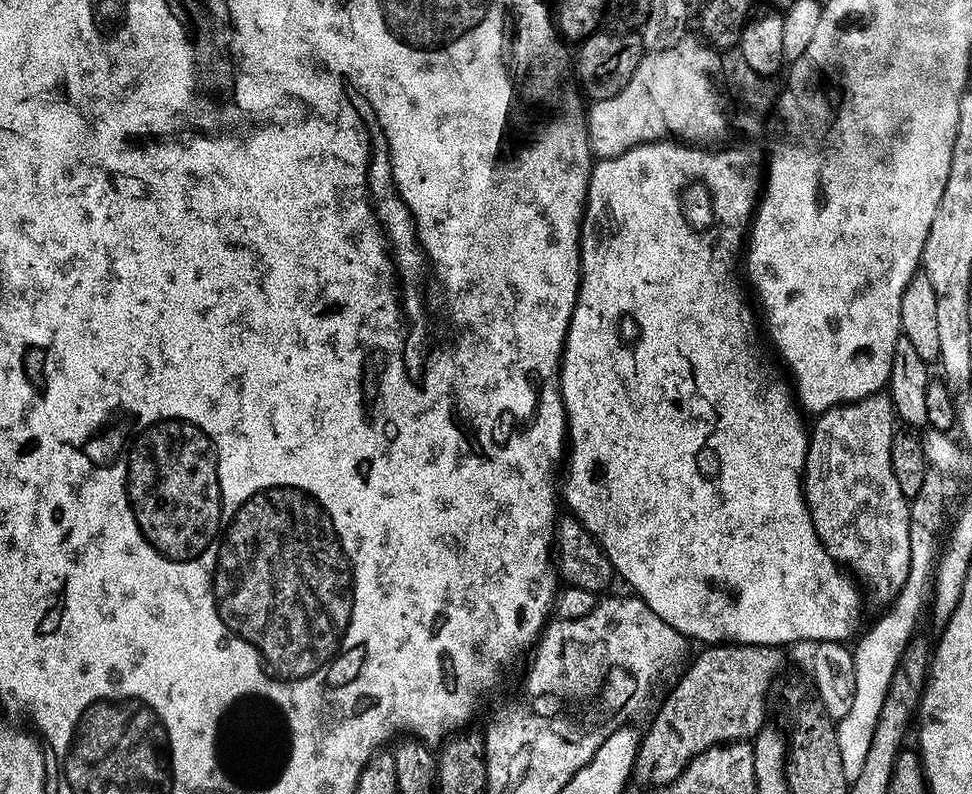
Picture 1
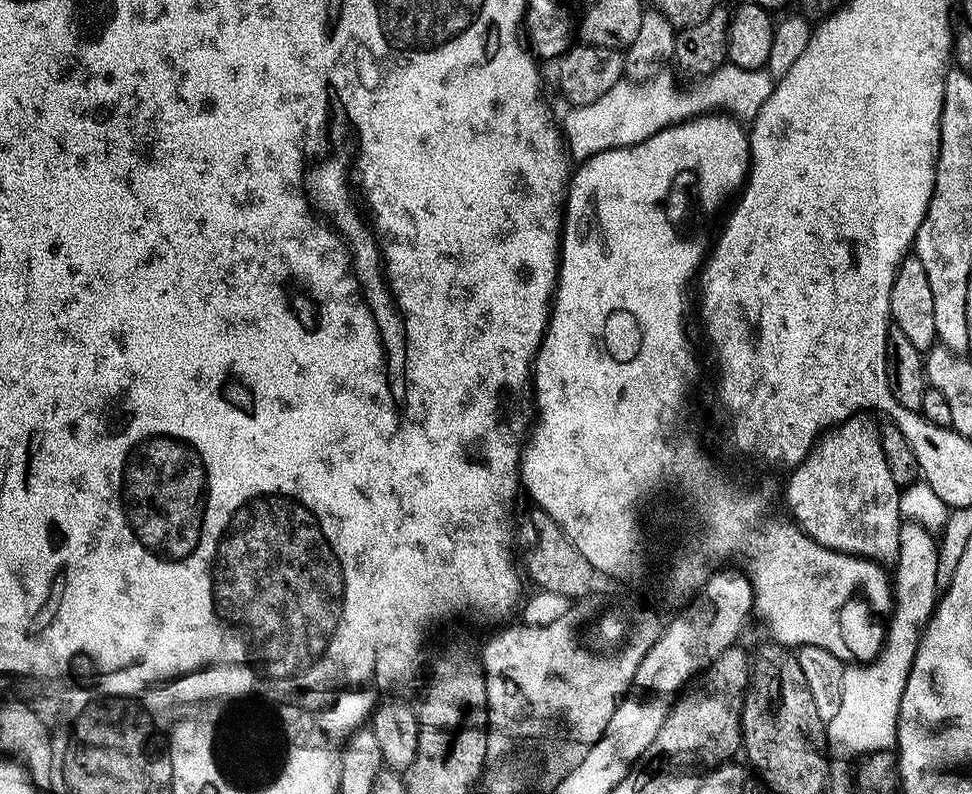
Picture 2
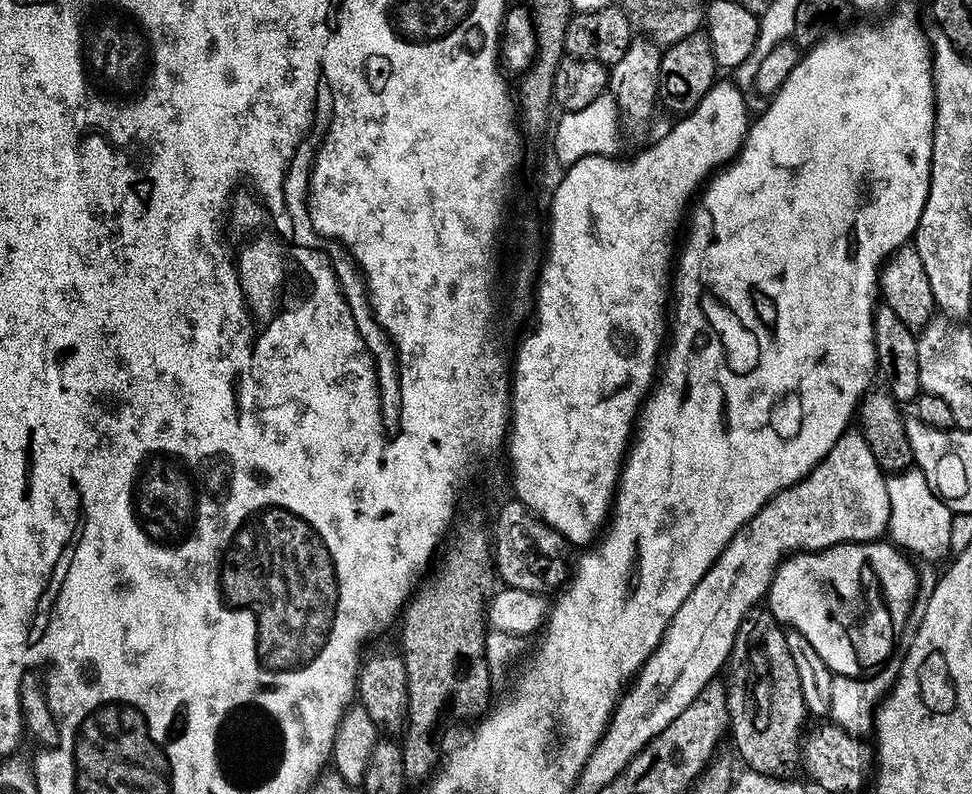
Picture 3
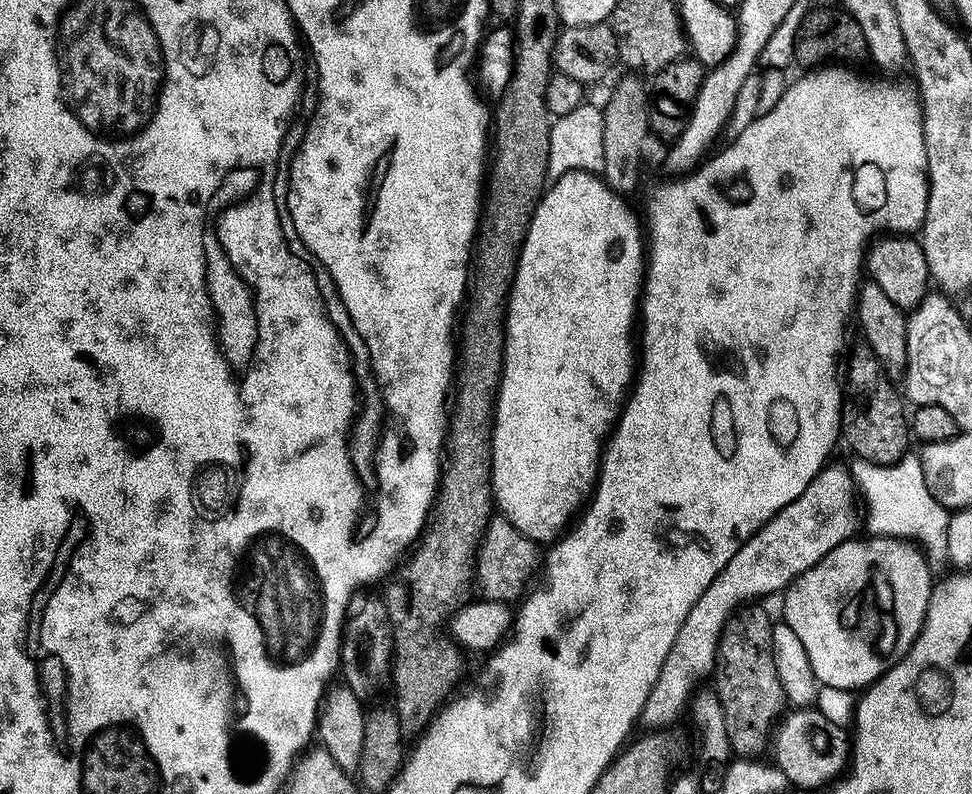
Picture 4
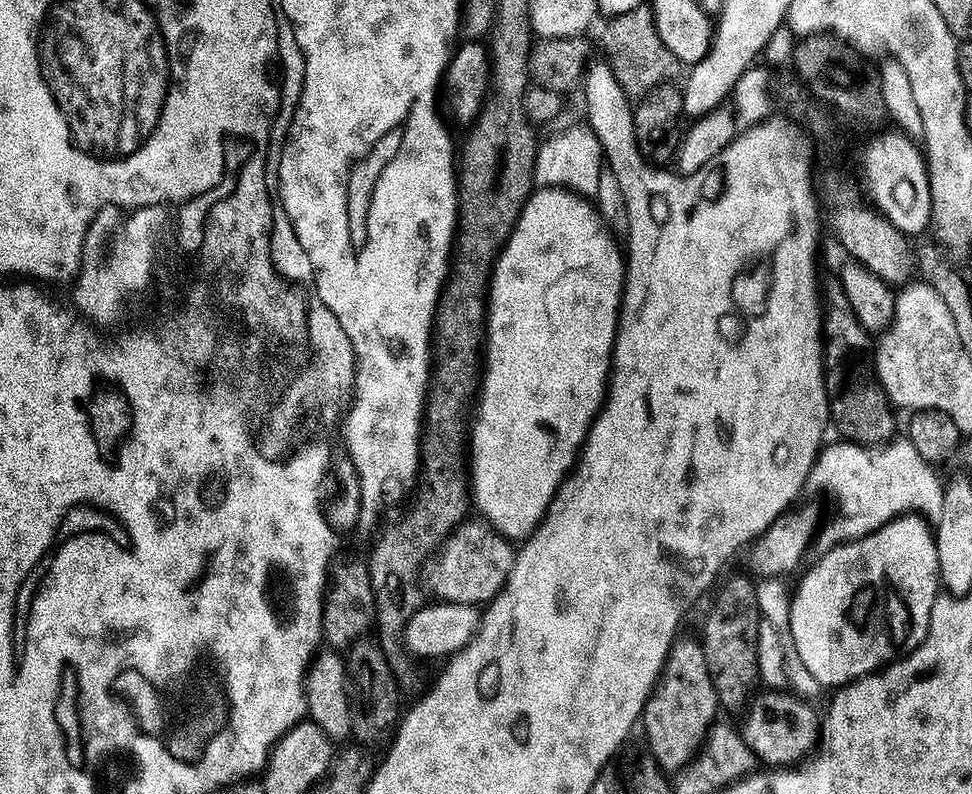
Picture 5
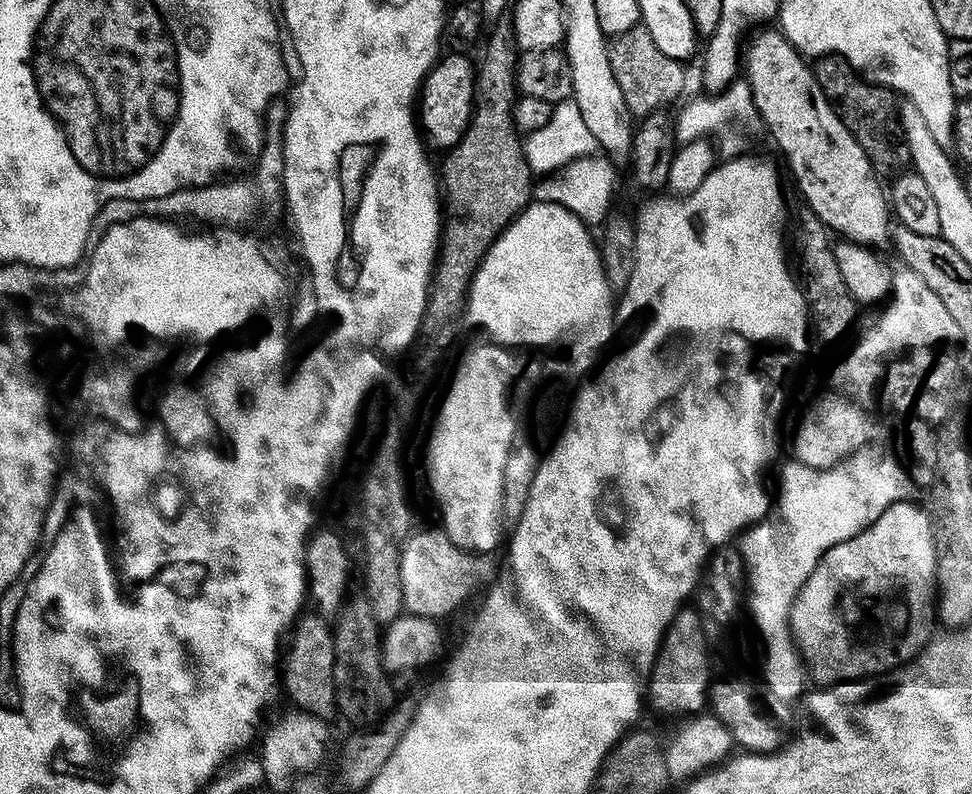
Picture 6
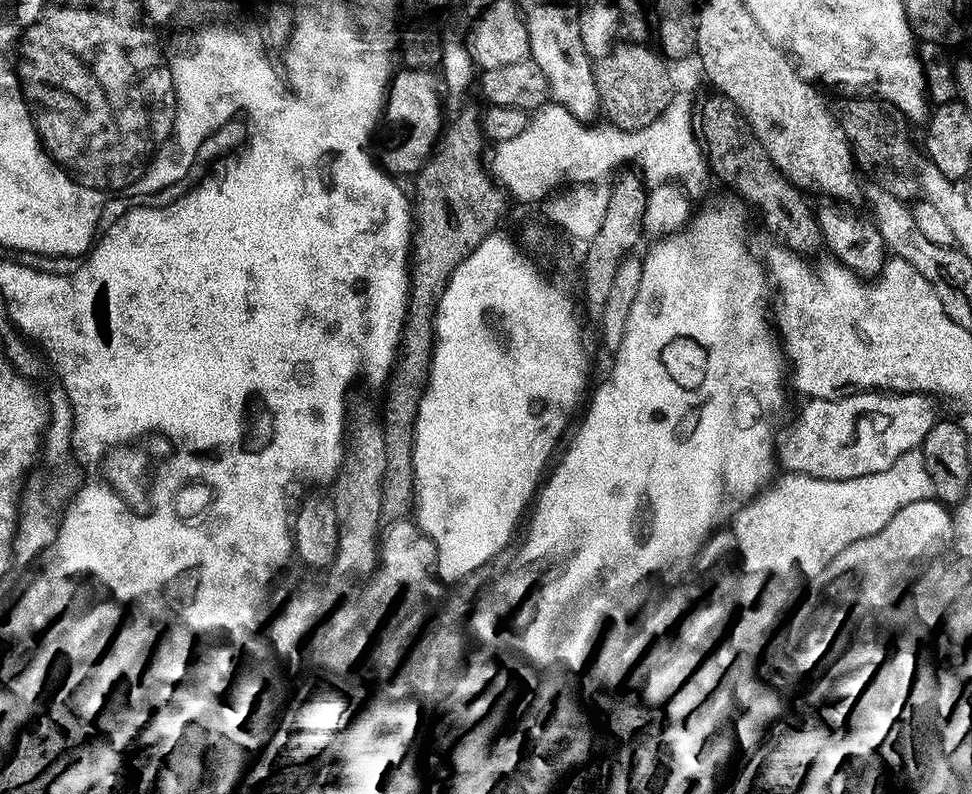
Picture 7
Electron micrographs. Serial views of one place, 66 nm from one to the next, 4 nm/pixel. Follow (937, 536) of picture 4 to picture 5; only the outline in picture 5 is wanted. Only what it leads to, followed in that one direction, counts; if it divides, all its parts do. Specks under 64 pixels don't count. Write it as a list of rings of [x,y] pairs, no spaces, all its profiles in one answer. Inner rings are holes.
[[[894,438],[883,445],[861,445],[855,444],[852,441],[837,440],[838,442],[831,444],[827,443],[820,451],[819,455],[816,457],[815,466],[812,468],[812,475],[810,477],[811,485],[818,486],[824,490],[828,490],[838,502],[838,515],[835,516],[834,520],[824,529],[821,529],[820,538],[828,544],[840,544],[846,542],[850,539],[860,539],[863,536],[867,536],[869,533],[876,531],[882,525],[887,524],[891,519],[903,515],[906,513],[923,514],[925,517],[934,518],[941,512],[943,506],[943,496],[944,496],[944,484],[943,481],[940,482],[939,478],[936,476],[935,467],[928,463],[928,460],[922,458],[922,454],[919,454],[918,450],[914,448],[914,444],[910,443],[907,438]]]

